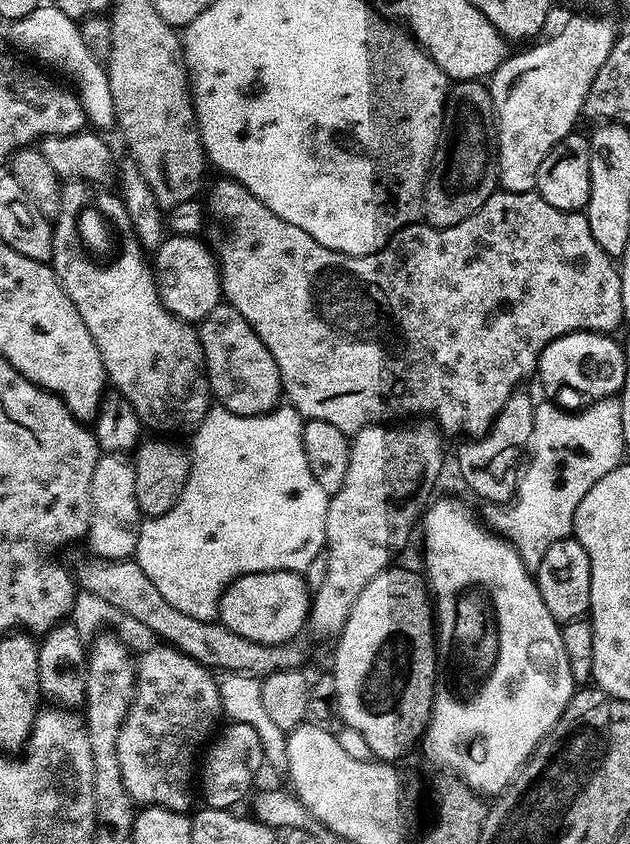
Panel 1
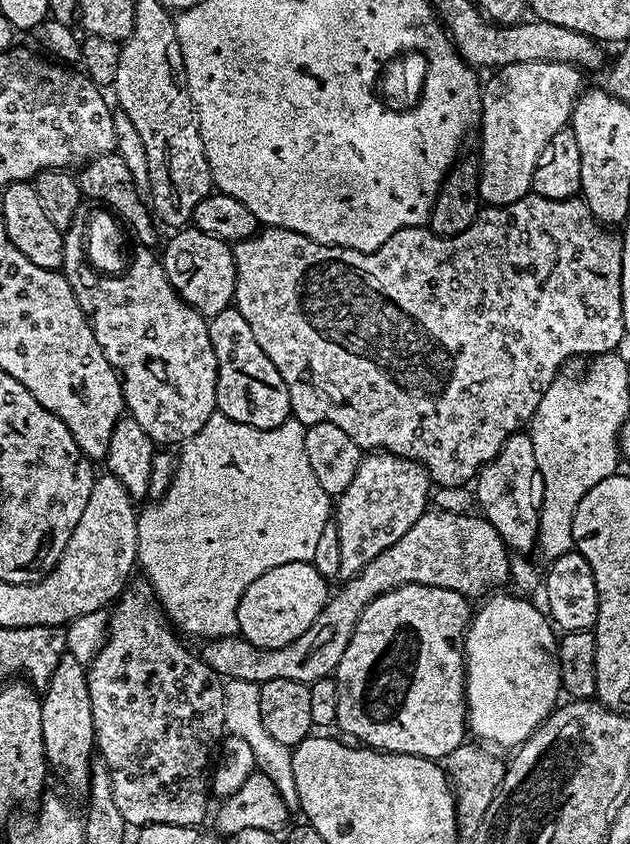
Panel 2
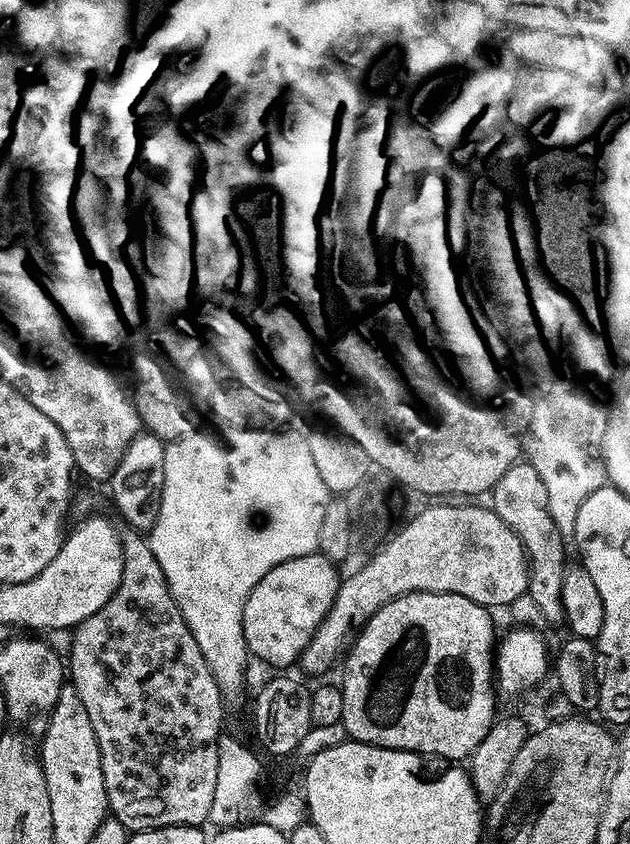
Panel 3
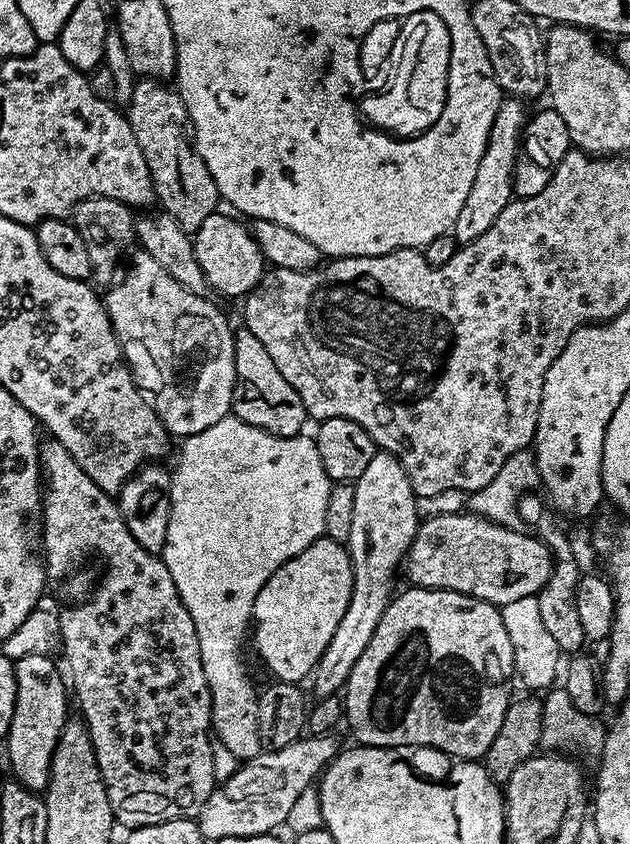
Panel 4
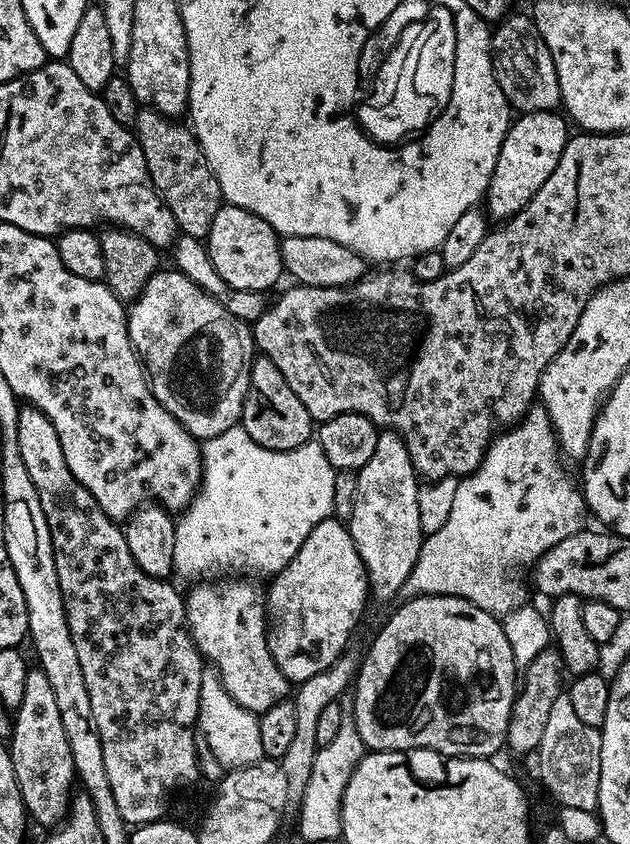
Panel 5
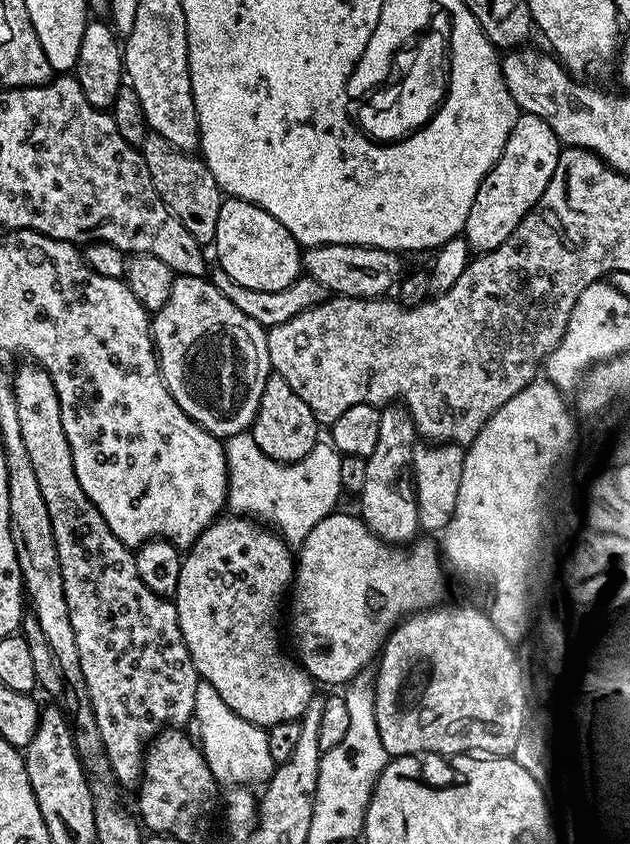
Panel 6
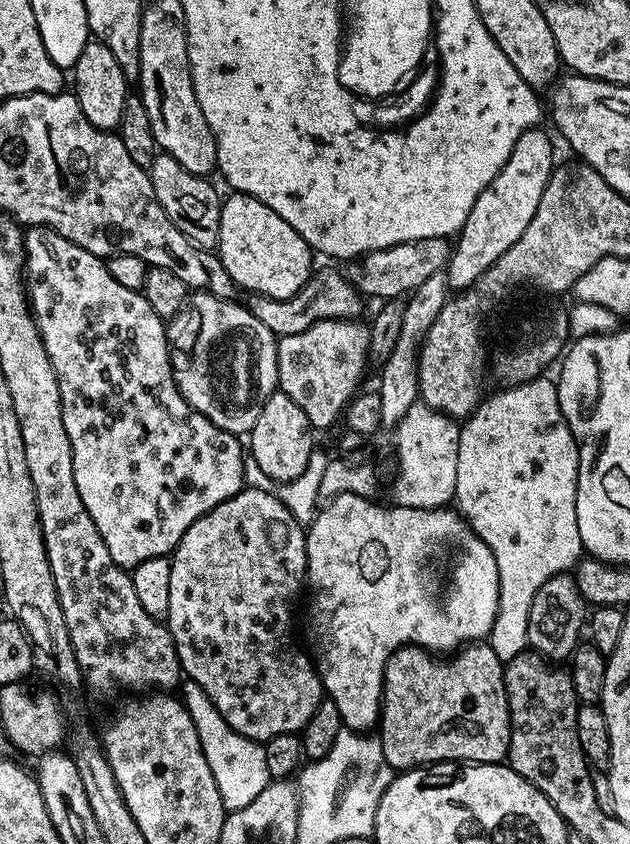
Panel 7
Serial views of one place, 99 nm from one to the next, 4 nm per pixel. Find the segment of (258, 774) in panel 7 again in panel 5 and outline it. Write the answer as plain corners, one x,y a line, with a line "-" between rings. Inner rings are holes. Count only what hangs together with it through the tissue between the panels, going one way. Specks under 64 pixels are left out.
205,667
202,674
202,690
198,690
198,718
196,719
199,735
206,738
206,746
214,758
218,758
221,769
231,770
250,766
265,759
262,750
262,730
259,715
246,706
240,706
222,684
222,678
215,668

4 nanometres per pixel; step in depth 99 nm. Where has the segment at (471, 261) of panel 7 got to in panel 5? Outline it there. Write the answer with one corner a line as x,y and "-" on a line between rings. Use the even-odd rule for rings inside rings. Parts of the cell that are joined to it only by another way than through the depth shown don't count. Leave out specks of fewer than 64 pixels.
556,110
526,112
517,115
508,125
486,193
486,212
493,221
503,222
518,214
528,205
530,198
542,190
542,182
554,174
558,158
562,158
562,150
570,138
568,128
569,121

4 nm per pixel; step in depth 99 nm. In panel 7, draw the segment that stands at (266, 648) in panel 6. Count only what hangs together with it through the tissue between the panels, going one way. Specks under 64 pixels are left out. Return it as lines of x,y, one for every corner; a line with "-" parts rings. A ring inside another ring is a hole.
245,487
238,494
234,494
226,502
211,508
202,518
198,518
182,534
178,542
176,551
171,553
170,559
170,606
166,623
170,634
174,638
174,646
178,650
178,658
183,675
187,679
198,682
202,690
218,706
218,714
226,718
226,722
238,734
242,734
251,740
261,742
274,738
278,734
290,734
291,732
299,733
314,718
314,710
318,710
321,700
325,699
326,693
324,683
320,681
320,674
316,671
316,665
307,651
299,652
292,645
292,603
296,600
296,595
306,588
306,577
308,575
308,563
306,562
306,528
305,525
299,524
290,514
283,502
277,498
275,491
263,492
260,488

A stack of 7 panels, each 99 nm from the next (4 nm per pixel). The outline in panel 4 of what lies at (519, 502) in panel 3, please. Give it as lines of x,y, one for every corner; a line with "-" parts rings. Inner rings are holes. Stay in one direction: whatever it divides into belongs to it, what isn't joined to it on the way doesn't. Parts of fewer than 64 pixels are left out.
525,494
521,496
518,516
521,521
524,519
529,524
529,526
527,525
529,529
536,528
532,529
535,535
552,551
554,561
552,573
546,586
542,586
540,593
535,596
538,602
539,616
542,617
547,632
557,642
561,653
576,654
583,649
580,647
585,647
586,644
582,634
582,622
578,614
578,602
576,601
576,587
580,581
582,569
576,565
576,556
572,553
572,544
568,541
567,534
556,525
555,518
548,513
549,505
542,496
540,498
536,495

